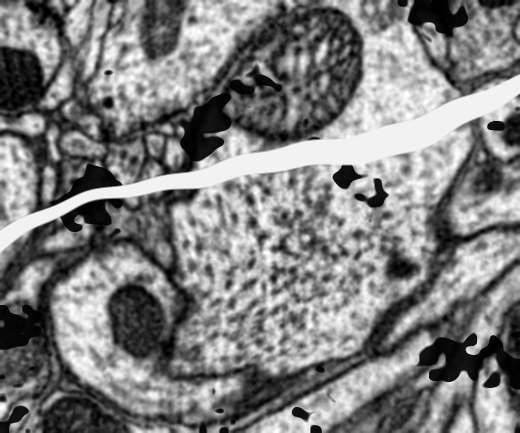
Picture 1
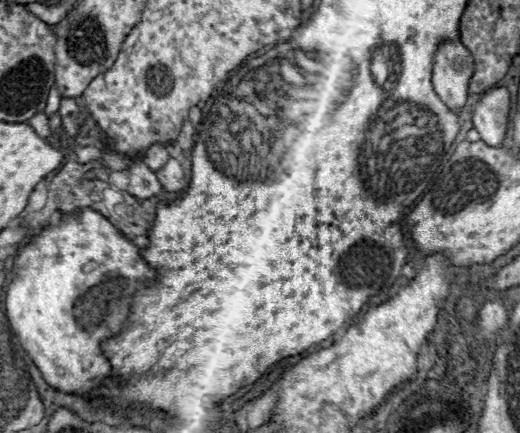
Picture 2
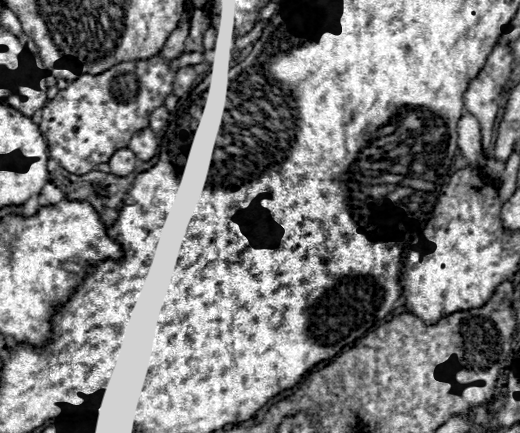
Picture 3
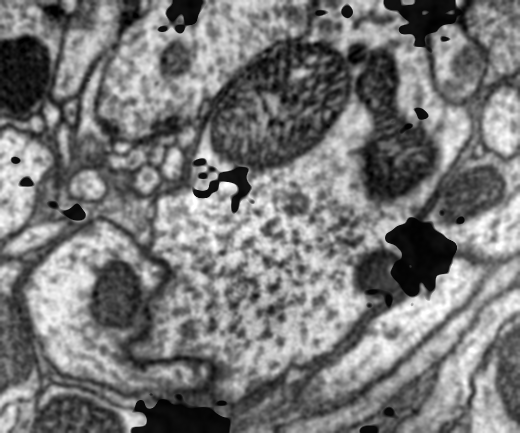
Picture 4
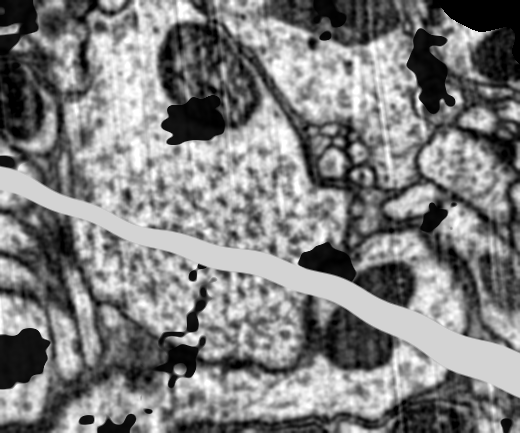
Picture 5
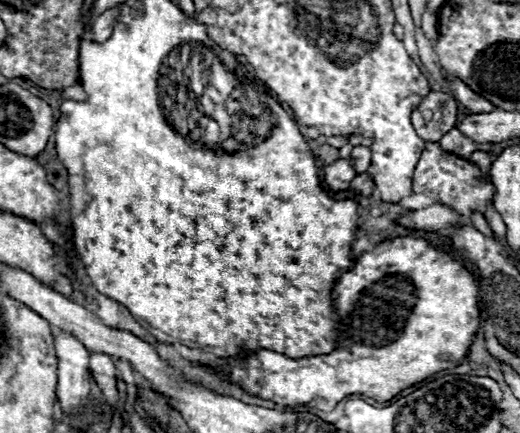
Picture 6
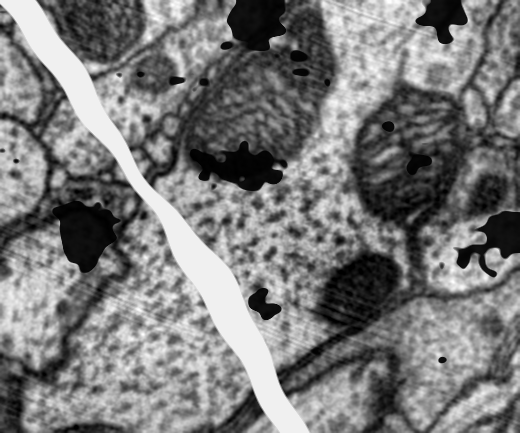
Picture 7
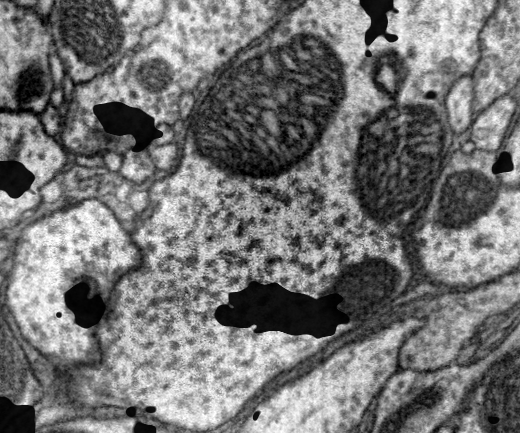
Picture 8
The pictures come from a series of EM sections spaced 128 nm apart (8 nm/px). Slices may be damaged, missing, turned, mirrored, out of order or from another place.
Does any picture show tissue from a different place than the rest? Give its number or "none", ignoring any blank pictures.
none

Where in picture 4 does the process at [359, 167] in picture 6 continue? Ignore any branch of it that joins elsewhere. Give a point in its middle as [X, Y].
[157, 156]

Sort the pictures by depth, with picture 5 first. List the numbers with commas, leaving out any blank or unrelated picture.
5, 6, 1, 4, 2, 8, 7, 3

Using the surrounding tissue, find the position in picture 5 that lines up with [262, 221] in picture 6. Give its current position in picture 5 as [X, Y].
[268, 206]

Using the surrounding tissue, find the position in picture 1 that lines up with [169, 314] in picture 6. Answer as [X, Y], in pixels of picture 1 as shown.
[358, 321]

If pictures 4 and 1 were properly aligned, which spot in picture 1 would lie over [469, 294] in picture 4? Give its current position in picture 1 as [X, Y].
[476, 289]

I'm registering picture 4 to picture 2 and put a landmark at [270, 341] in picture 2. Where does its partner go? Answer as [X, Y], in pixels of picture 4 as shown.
[263, 359]

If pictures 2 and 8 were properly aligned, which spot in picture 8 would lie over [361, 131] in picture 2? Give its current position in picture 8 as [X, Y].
[365, 141]

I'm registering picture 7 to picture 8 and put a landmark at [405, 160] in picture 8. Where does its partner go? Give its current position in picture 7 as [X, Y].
[424, 147]

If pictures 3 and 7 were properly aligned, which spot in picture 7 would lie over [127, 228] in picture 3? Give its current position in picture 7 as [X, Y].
[127, 237]

